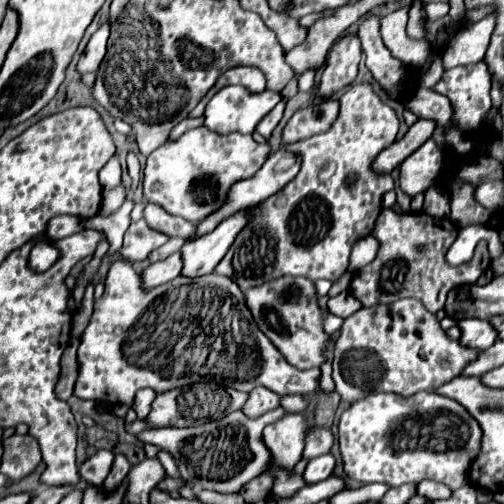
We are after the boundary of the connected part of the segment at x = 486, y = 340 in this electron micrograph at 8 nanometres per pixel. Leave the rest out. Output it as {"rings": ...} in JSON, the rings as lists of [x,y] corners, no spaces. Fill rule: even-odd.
{"rings":[[[465,318],[459,320],[459,328],[461,328],[461,344],[467,344],[469,348],[487,350],[497,340],[497,332],[489,320]]]}

